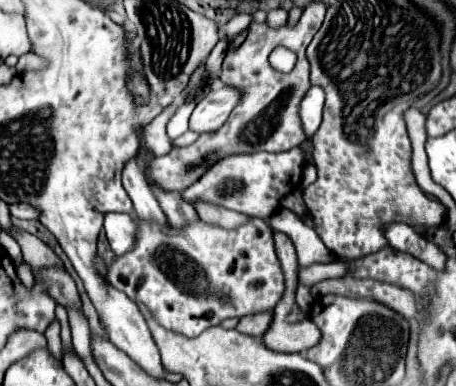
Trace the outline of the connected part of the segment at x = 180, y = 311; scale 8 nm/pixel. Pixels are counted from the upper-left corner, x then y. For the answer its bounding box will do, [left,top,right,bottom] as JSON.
[107,217,283,337]

